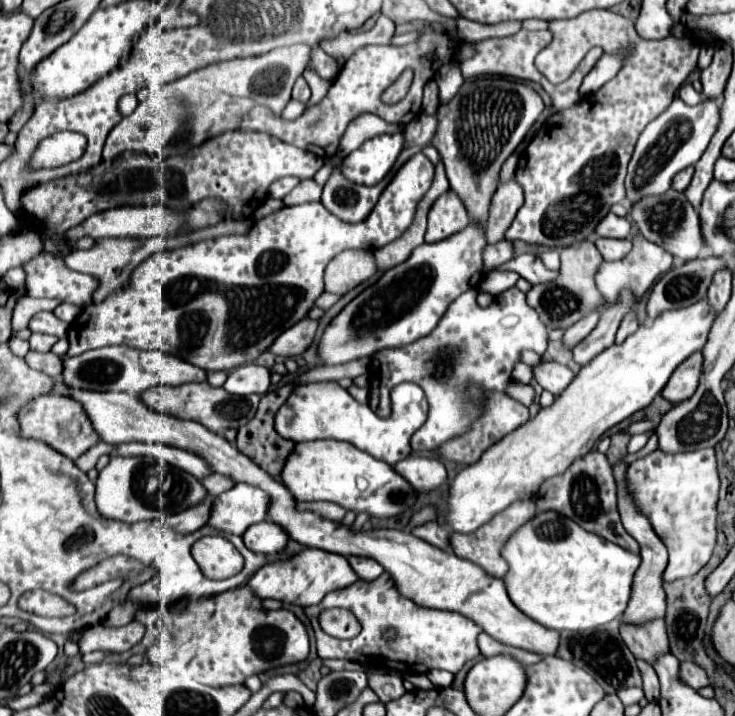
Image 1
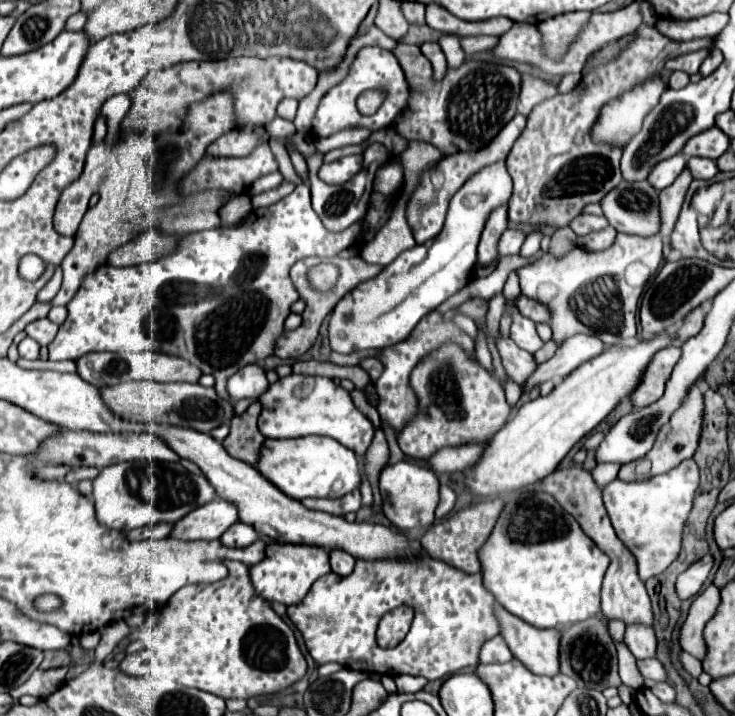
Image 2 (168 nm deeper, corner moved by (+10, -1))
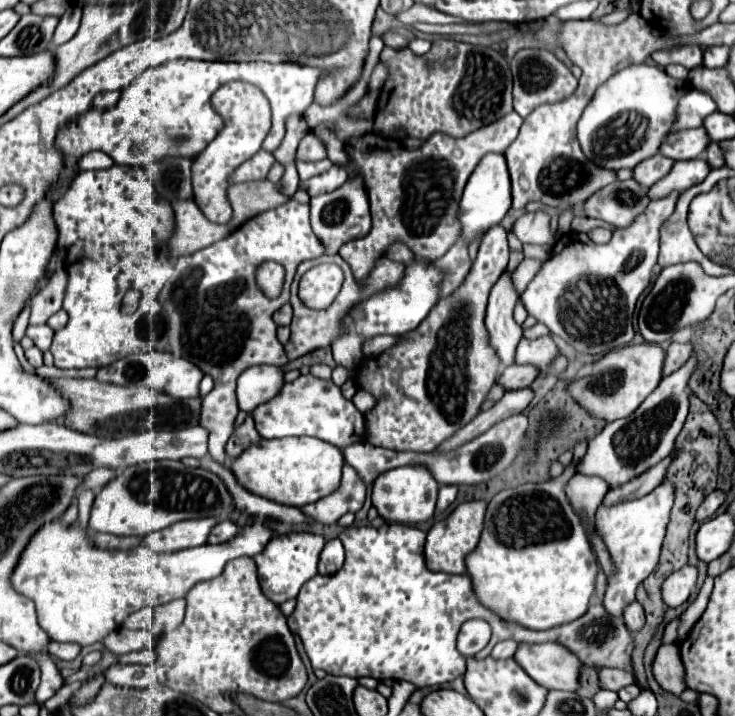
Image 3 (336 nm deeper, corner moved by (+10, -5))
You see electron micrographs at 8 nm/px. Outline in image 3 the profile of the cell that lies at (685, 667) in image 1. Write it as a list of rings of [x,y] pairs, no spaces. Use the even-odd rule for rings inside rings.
[[[604,668],[598,672],[598,684],[602,690],[614,690],[618,692],[620,688],[634,684],[634,676],[630,672],[624,670],[616,670],[616,668]]]

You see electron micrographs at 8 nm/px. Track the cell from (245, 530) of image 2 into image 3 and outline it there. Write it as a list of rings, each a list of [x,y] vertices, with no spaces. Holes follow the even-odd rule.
[[[224,520],[224,522],[218,522],[218,524],[210,530],[208,542],[210,542],[210,544],[222,544],[222,542],[232,540],[236,534],[238,534],[238,526],[236,526],[234,522],[230,522],[230,520]]]

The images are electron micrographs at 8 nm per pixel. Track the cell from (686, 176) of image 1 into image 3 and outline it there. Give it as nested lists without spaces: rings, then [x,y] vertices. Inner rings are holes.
[[[656,154],[644,162],[640,162],[638,166],[634,166],[632,170],[632,178],[644,186],[650,188],[654,182],[658,182],[664,174],[668,174],[668,170],[672,168],[672,160],[664,158],[662,154]]]

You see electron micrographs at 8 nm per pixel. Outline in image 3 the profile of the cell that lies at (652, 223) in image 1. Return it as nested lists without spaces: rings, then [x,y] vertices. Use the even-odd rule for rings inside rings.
[[[636,180],[612,182],[592,194],[592,198],[582,204],[582,210],[588,218],[598,218],[616,228],[624,228],[648,206],[650,200],[646,192],[648,190]]]

